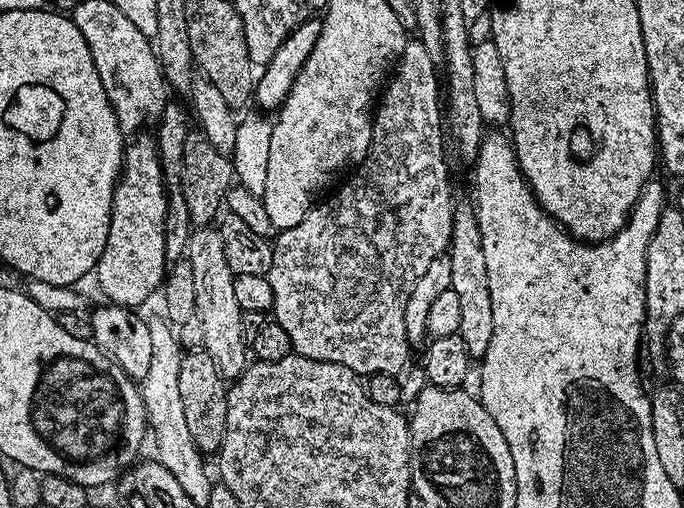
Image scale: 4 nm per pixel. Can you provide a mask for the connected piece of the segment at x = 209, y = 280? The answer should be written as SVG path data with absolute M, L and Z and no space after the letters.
M193 227L186 259L190 262L190 270L194 273L194 298L196 299L196 314L202 324L202 348L214 358L220 375L225 381L235 381L243 374L250 363L250 352L246 347L242 322L244 313L238 306L238 298L234 295L234 276L230 265L226 262L226 246L222 246L222 234L219 227Z

